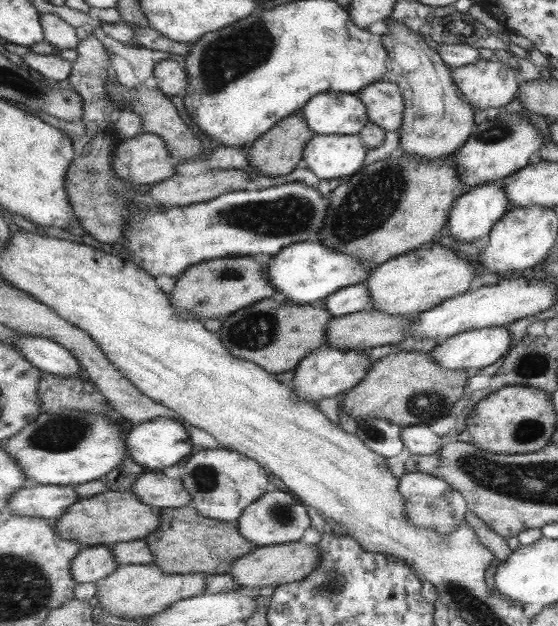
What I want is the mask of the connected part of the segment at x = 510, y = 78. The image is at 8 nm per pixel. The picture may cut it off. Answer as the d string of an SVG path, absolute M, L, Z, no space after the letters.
M492 58L451 68L451 78L461 98L473 109L502 109L518 95L515 70Z

